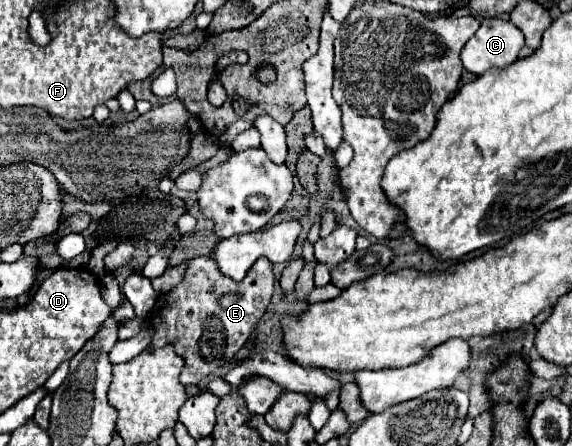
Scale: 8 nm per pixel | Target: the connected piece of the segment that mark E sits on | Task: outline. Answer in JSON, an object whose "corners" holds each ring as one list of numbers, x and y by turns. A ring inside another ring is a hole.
{"corners":[[210,256,192,258,176,288,158,296,148,314,154,328,148,350,174,344,176,354,184,358,180,382,184,386,204,382,212,372,226,366,244,346,256,322,266,312,274,292,274,272,268,258,258,258,242,282,226,278]]}

